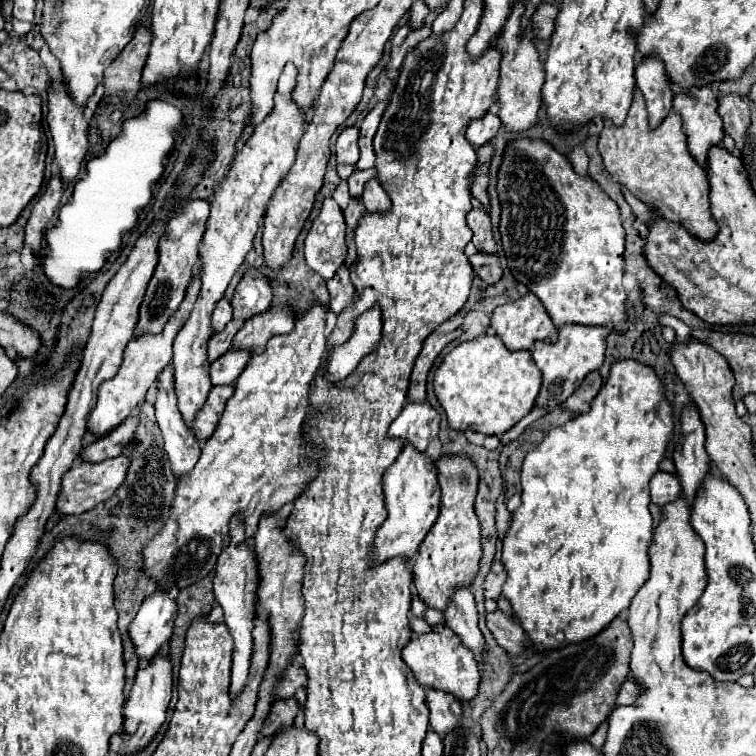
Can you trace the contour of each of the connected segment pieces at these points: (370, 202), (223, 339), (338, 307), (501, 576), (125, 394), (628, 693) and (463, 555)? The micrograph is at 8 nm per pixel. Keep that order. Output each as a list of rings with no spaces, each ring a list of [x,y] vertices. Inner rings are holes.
[[[371,179],[365,183],[365,191],[361,195],[361,201],[365,205],[365,209],[369,213],[377,213],[377,211],[387,211],[391,207],[391,201],[385,193],[385,189],[381,187],[381,183],[377,179]]]
[[[231,321],[221,333],[215,333],[211,339],[209,339],[209,345],[207,345],[207,359],[213,363],[217,361],[221,355],[225,355],[231,347],[231,341],[235,337],[235,333],[241,329],[243,321]]]
[[[343,263],[341,271],[337,271],[337,275],[333,279],[327,281],[327,289],[329,289],[329,295],[331,295],[331,305],[329,309],[339,315],[355,297],[355,287],[349,279],[349,267]]]
[[[489,573],[487,579],[485,579],[485,585],[483,585],[485,587],[485,597],[497,601],[501,597],[501,587],[503,587],[505,579],[507,579],[505,573]]]
[[[195,275],[187,287],[187,295],[185,301],[181,303],[181,307],[169,317],[169,321],[165,323],[163,331],[153,335],[153,333],[145,333],[141,337],[133,337],[125,349],[123,355],[123,363],[117,371],[117,375],[109,381],[105,381],[99,387],[99,397],[97,397],[97,407],[93,409],[91,417],[89,417],[89,431],[95,437],[101,437],[105,433],[109,433],[111,429],[115,429],[119,423],[123,423],[143,401],[145,401],[145,393],[149,391],[149,387],[157,381],[157,375],[171,363],[173,359],[173,339],[177,335],[177,331],[185,325],[185,321],[189,319],[191,311],[193,311],[193,303],[199,295],[201,289],[201,279],[199,275]]]
[[[625,679],[617,695],[617,705],[631,705],[637,695],[639,695],[639,687],[633,683],[633,679]]]
[[[439,457],[437,473],[441,485],[441,511],[431,527],[429,535],[423,539],[419,547],[419,555],[413,565],[413,585],[417,595],[425,601],[427,607],[445,611],[453,599],[453,591],[457,585],[471,585],[471,581],[479,573],[481,561],[481,531],[479,519],[473,509],[475,493],[477,493],[477,469],[469,459],[463,457]]]

